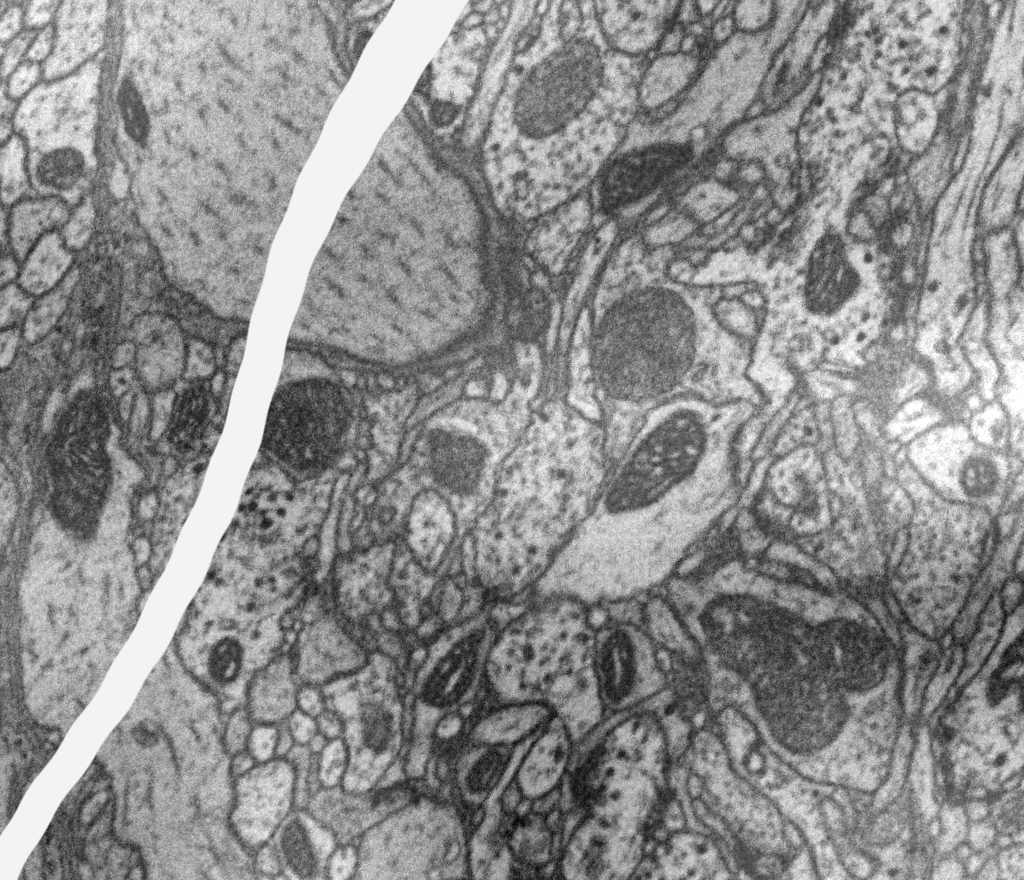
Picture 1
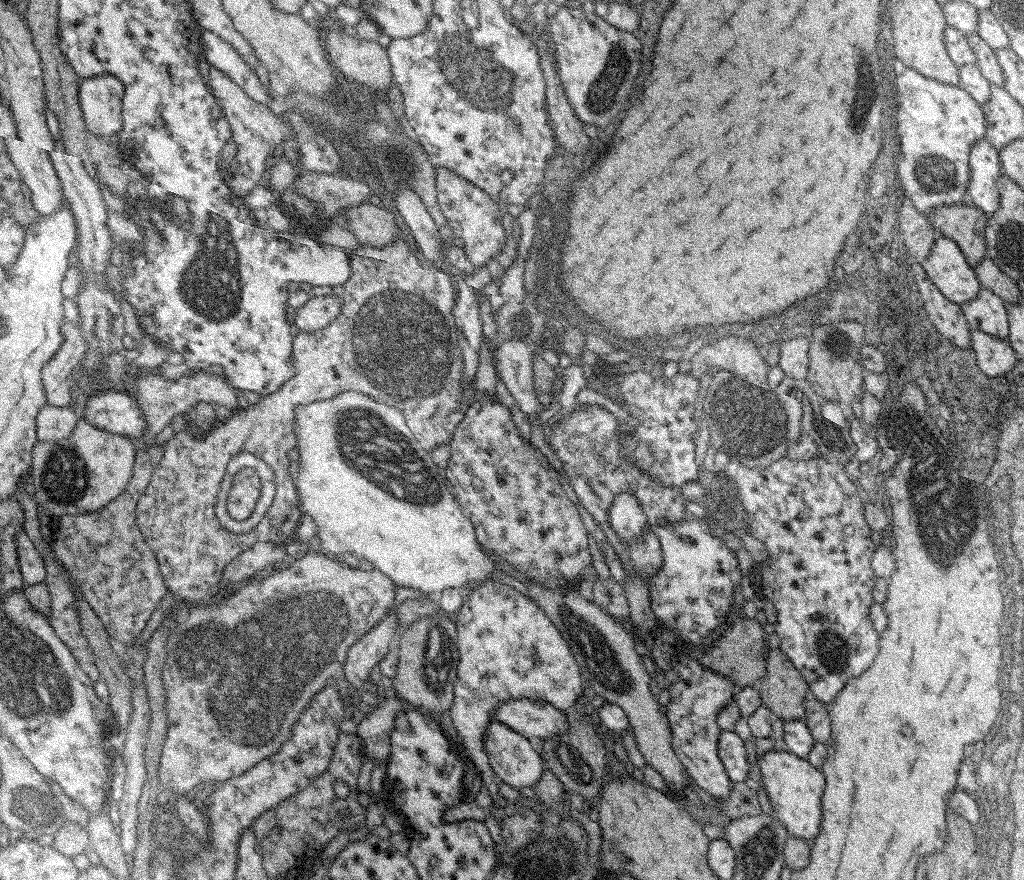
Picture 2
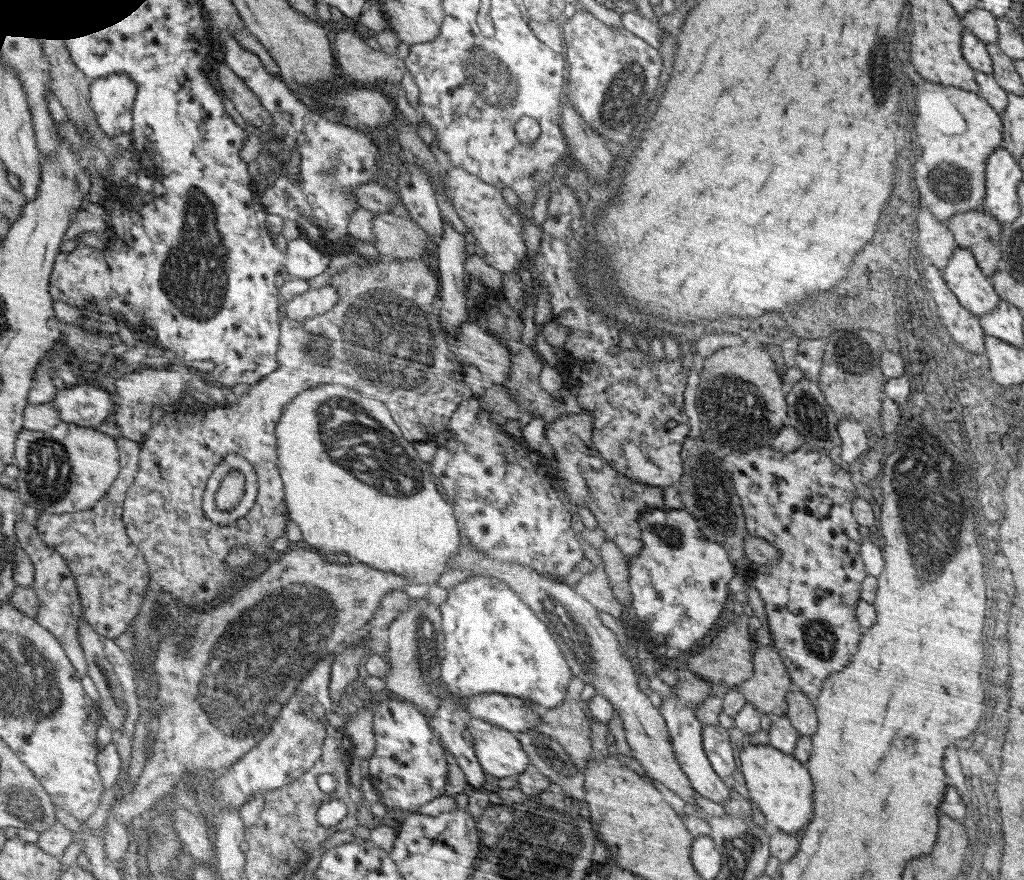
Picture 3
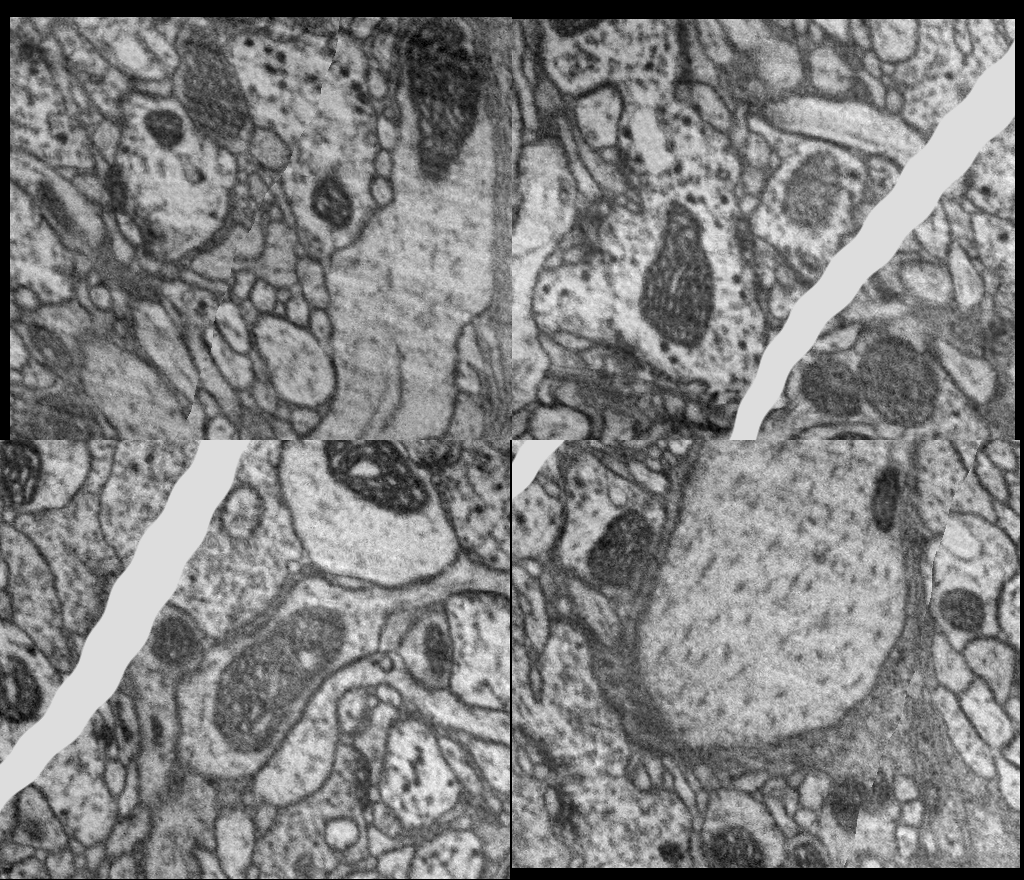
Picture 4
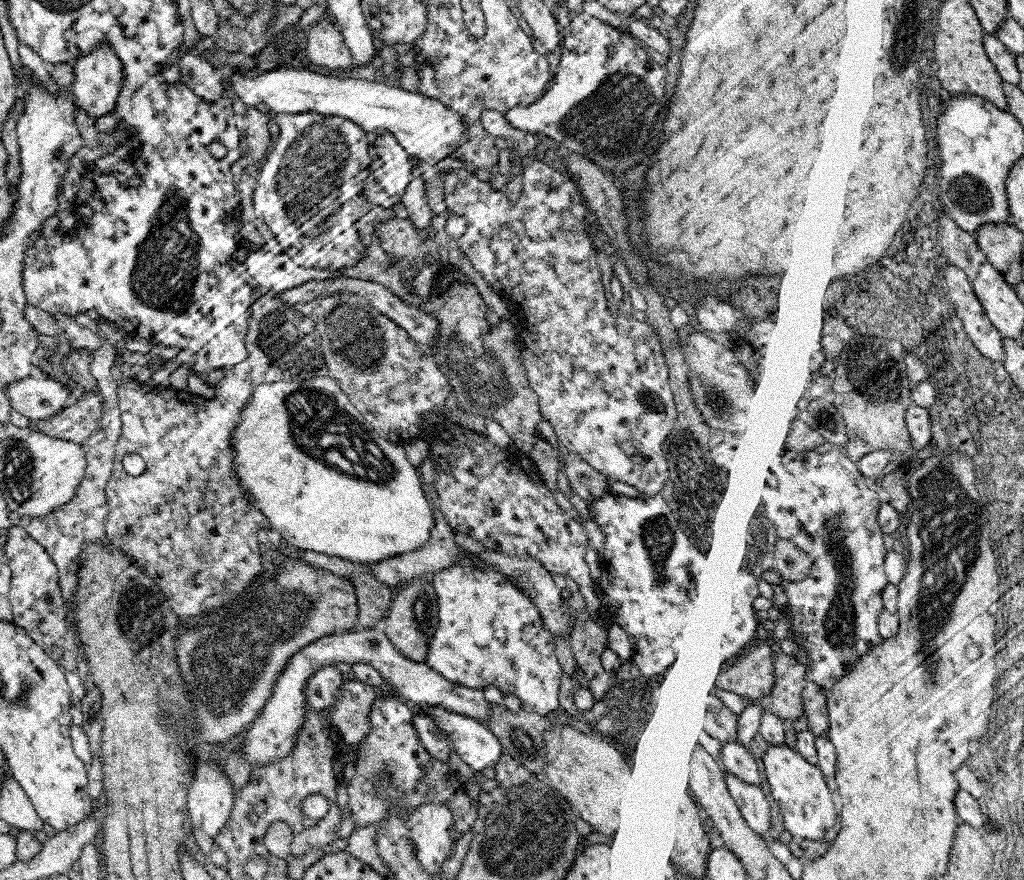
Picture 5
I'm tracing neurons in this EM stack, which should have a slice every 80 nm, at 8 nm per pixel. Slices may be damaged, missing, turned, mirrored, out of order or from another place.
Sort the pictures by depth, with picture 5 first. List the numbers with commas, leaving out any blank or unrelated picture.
5, 4, 3, 2, 1

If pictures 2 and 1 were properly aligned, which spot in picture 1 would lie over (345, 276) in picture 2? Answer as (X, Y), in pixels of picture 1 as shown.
(703, 276)

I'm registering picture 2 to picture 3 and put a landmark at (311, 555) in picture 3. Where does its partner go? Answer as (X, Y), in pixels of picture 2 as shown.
(325, 560)

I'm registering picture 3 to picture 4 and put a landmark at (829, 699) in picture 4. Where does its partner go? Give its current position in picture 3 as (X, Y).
(828, 253)

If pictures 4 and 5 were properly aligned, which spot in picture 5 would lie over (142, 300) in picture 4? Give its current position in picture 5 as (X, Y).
(620, 701)

